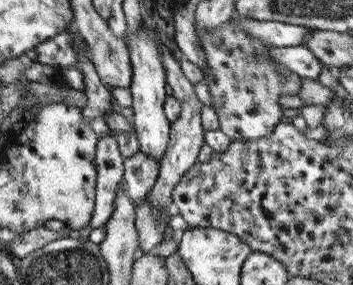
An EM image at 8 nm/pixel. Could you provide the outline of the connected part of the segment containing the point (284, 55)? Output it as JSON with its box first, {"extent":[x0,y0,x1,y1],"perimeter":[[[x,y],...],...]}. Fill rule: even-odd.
{"extent":[270,44,322,80],"perimeter":[[[301,44],[298,46],[270,47],[270,59],[288,69],[298,77],[318,80],[322,72],[322,62],[314,57],[310,48]]]}

